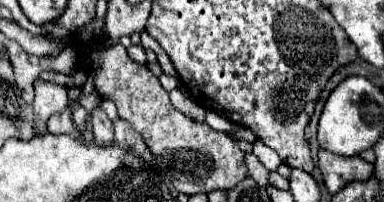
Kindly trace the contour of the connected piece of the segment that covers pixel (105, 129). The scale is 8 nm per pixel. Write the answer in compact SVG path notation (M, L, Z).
M96 108L92 114L92 126L94 126L94 139L98 142L112 142L114 138L114 130L112 130L112 122L110 118L106 116L106 112L102 112L100 108Z

